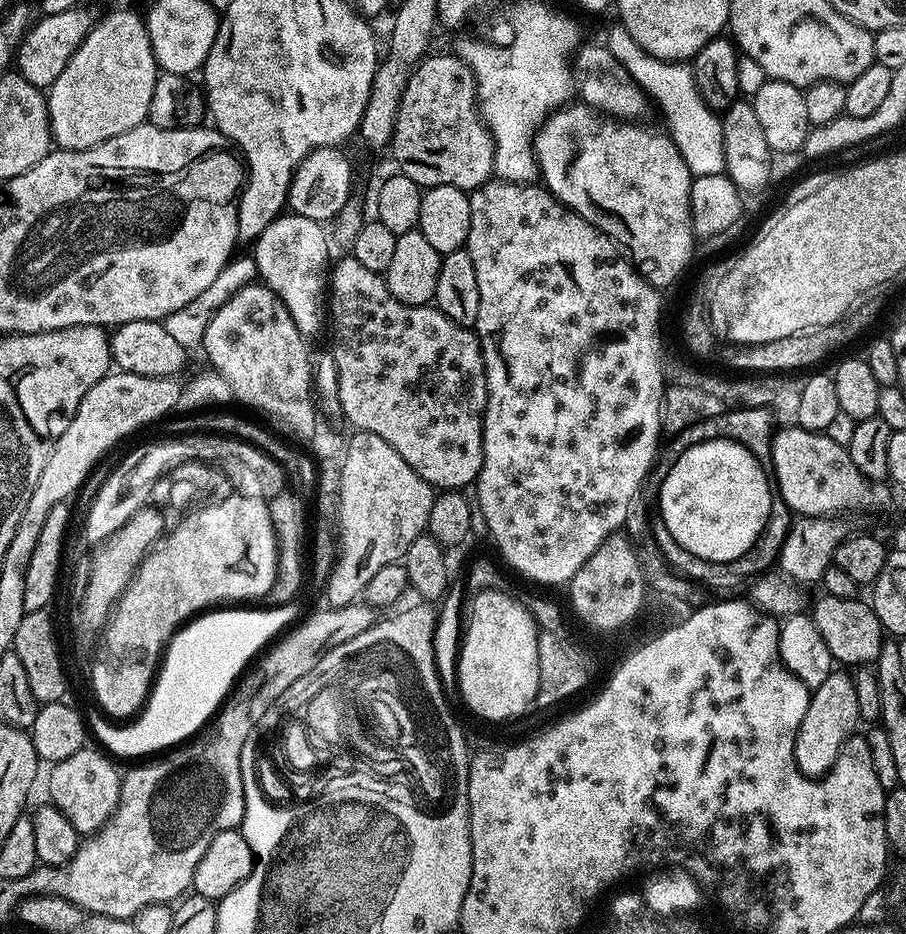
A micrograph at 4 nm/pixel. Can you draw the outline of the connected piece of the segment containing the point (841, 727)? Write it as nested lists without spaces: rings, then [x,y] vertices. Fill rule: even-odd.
[[[833,670],[826,682],[811,693],[800,733],[796,736],[796,764],[810,778],[818,778],[832,767],[841,745],[853,735],[855,728],[852,727],[860,720],[855,679],[840,671],[844,670]]]

